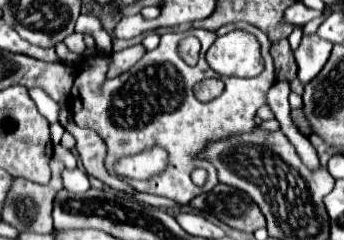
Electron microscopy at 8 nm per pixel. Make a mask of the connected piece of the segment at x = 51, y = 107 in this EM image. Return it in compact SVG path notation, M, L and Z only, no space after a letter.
M35 88L33 92L29 90L29 94L31 94L31 98L35 100L39 112L41 112L49 122L59 122L59 104L57 104L57 102L53 102L53 100L51 100L47 94L43 94L39 88Z

